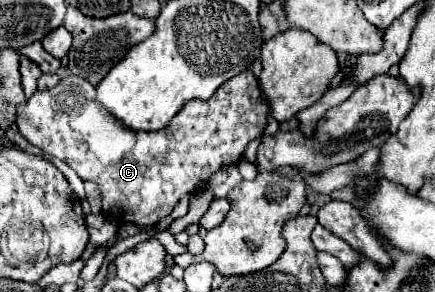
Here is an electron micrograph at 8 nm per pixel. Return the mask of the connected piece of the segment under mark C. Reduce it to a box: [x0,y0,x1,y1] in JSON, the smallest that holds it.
[17,71,267,225]

